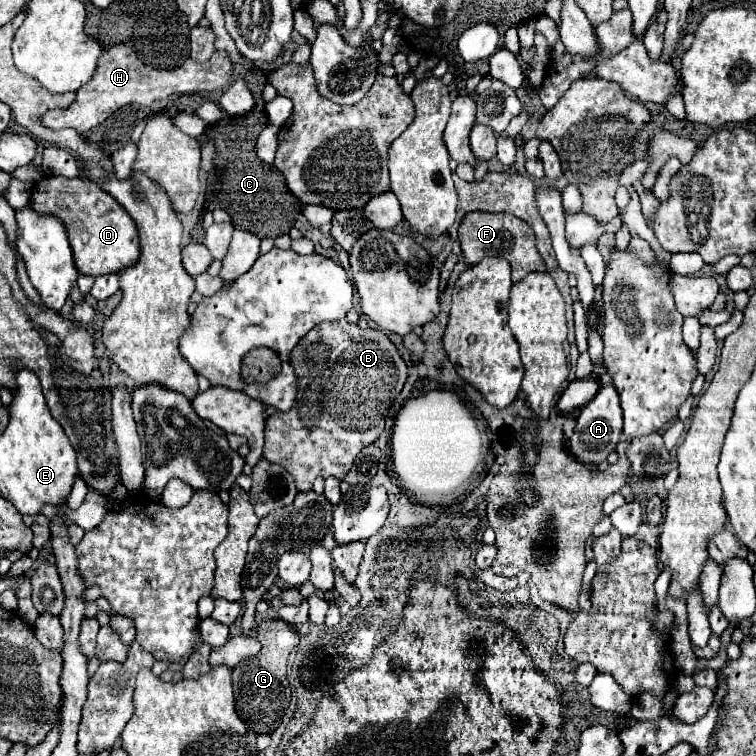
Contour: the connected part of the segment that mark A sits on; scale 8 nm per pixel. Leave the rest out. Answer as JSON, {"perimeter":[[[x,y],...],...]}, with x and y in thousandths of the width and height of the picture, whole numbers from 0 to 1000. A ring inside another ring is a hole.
{"perimeter":[[[795,511],[787,526],[766,545],[761,571],[753,579],[755,598],[774,614],[795,614],[813,595],[821,577],[821,563],[824,563],[824,548],[816,516],[811,511]]]}

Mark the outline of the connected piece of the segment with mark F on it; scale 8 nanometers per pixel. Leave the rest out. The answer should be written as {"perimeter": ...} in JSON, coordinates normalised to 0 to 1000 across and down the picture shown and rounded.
{"perimeter":[[[620,280],[607,296],[607,323],[620,349],[636,347],[642,339],[665,339],[679,357],[679,373],[687,373],[702,360],[721,360],[721,347],[708,328],[705,302],[679,283]]]}

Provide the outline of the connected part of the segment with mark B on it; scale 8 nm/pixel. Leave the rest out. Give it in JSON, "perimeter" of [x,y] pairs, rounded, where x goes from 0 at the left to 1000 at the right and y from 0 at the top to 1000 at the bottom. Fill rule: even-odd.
{"perimeter":[[[456,421],[419,429],[388,460],[385,481],[393,495],[396,521],[382,545],[366,545],[353,553],[348,603],[356,611],[372,614],[388,630],[396,648],[409,648],[419,630],[443,630],[446,635],[454,635],[472,601],[501,579],[515,537],[528,524],[538,503],[538,481],[509,439],[493,434],[478,437],[472,429],[462,429]]]}

